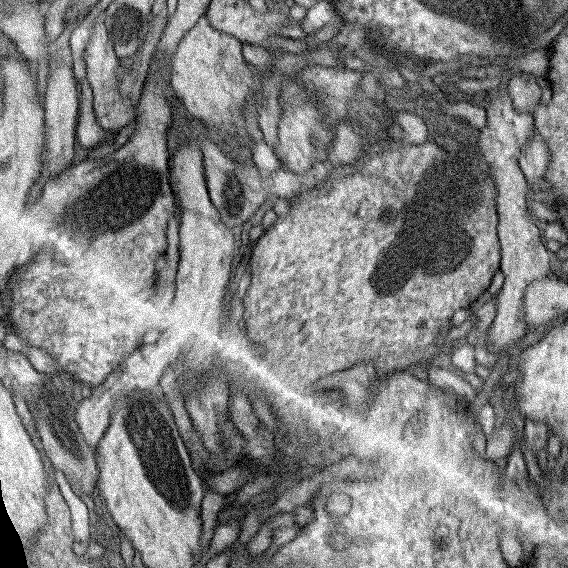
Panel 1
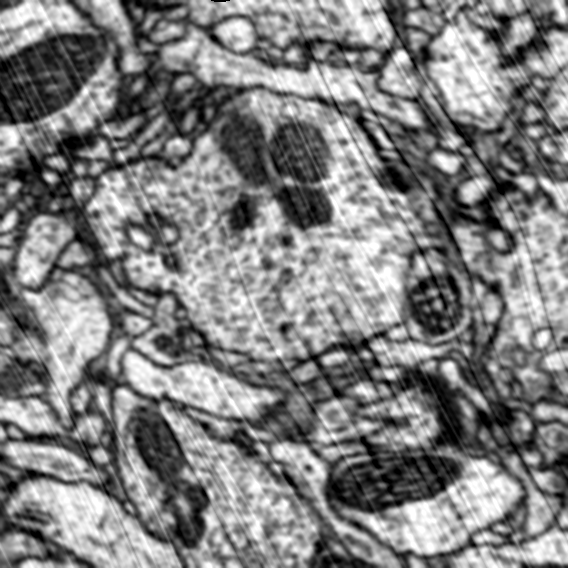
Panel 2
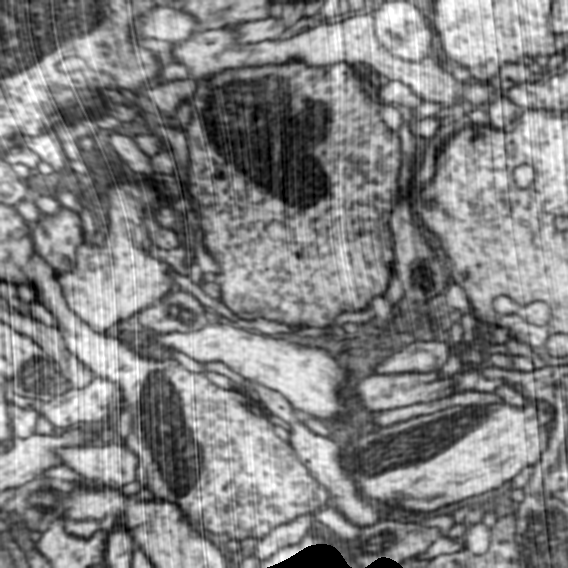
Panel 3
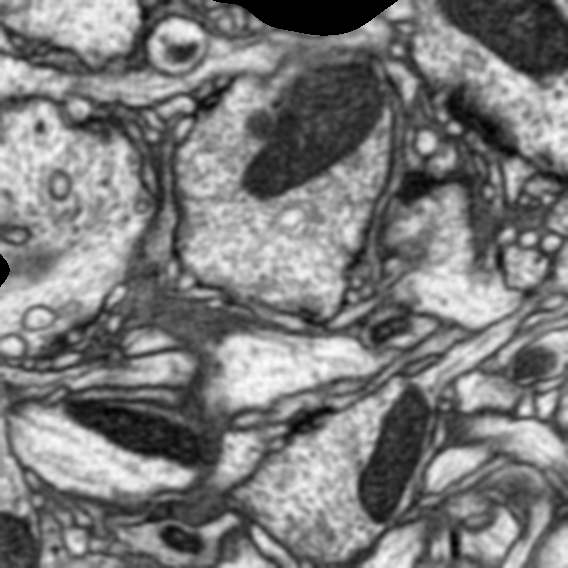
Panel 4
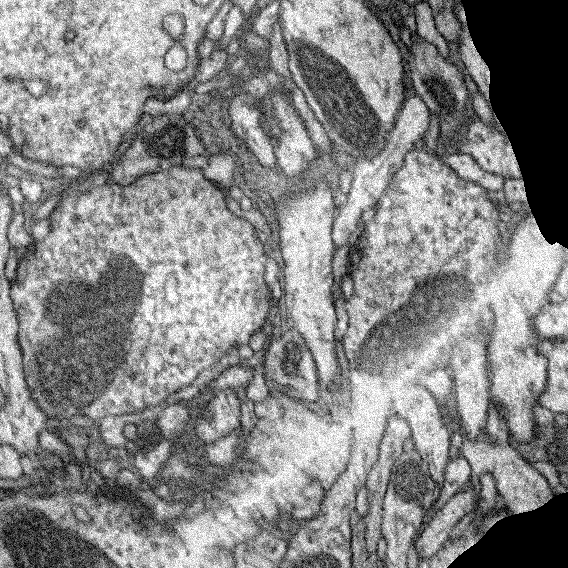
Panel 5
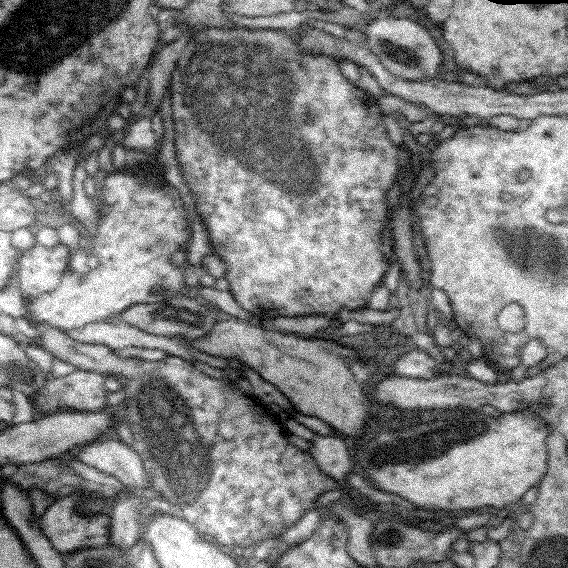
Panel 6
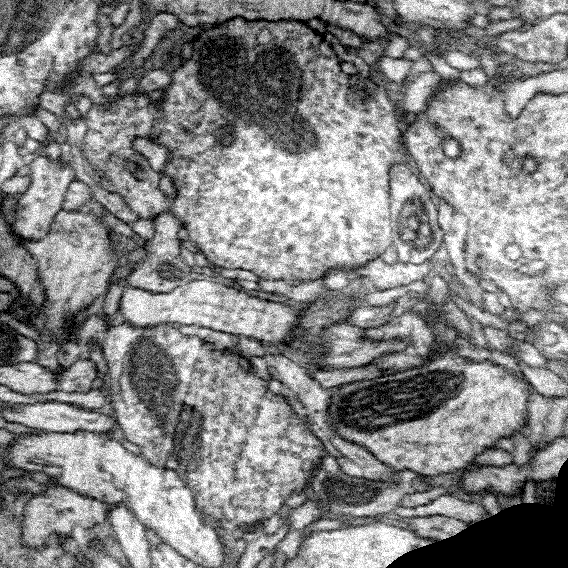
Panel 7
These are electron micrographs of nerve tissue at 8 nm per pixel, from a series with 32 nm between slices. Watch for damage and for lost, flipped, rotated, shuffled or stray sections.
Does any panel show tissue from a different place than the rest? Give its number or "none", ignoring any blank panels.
none

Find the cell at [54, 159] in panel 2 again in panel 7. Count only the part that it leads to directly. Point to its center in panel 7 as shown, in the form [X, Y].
[54, 102]

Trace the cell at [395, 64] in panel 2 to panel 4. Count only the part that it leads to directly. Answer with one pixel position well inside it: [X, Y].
[177, 42]

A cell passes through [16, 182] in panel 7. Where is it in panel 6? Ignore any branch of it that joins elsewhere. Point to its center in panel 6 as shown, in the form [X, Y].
[47, 238]

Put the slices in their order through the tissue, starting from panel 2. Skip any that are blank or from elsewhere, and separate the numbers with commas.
2, 7, 1, 5, 3, 4, 6

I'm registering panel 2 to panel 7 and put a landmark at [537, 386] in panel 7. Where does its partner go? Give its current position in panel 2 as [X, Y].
[537, 483]

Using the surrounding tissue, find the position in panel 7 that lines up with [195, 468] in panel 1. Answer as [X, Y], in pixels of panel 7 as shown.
[424, 362]

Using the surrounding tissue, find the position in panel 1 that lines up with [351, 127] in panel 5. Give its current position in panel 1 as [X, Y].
[152, 427]

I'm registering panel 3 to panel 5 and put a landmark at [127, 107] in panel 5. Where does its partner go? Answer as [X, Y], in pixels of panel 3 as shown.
[472, 250]

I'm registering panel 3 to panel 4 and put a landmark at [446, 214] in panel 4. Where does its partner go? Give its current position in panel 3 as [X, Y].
[131, 199]

